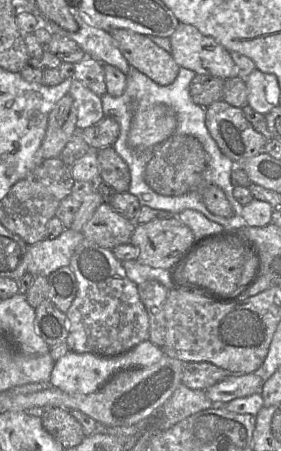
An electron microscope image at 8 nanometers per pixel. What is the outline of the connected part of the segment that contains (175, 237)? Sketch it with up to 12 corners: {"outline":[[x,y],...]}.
{"outline":[[173,216],[136,224],[140,263],[168,269],[194,237]]}

